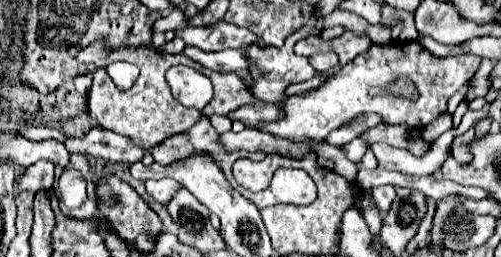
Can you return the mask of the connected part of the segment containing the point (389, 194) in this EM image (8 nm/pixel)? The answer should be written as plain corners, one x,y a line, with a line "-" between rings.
393,186
373,188
373,198
375,198
377,206
381,208
381,212
387,212
391,208
391,202
395,200
395,190
393,190

